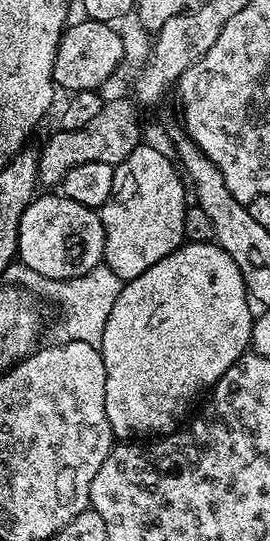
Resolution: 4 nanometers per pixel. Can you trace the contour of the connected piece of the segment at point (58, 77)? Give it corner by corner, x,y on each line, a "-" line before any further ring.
72,21
63,31
57,56
53,60
53,74
56,87
76,90
99,90
115,74
123,62
123,38
110,22

